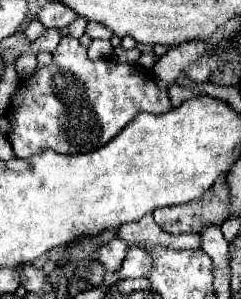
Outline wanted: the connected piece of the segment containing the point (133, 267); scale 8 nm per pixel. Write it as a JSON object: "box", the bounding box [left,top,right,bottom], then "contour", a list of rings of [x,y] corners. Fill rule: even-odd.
{"box":[118,247,150,279],"contour":[[[130,247],[128,257],[122,263],[118,275],[122,279],[138,279],[146,277],[148,273],[150,273],[150,257],[146,255],[146,251],[142,247]]]}

